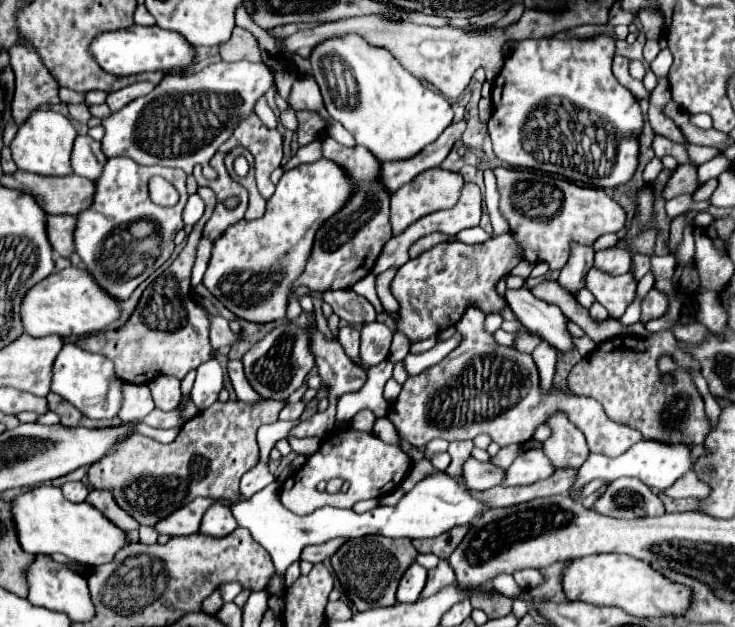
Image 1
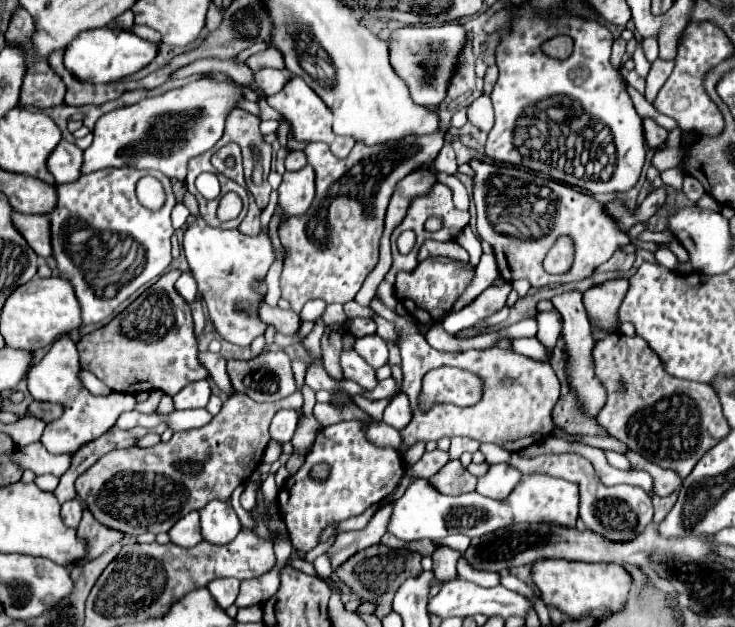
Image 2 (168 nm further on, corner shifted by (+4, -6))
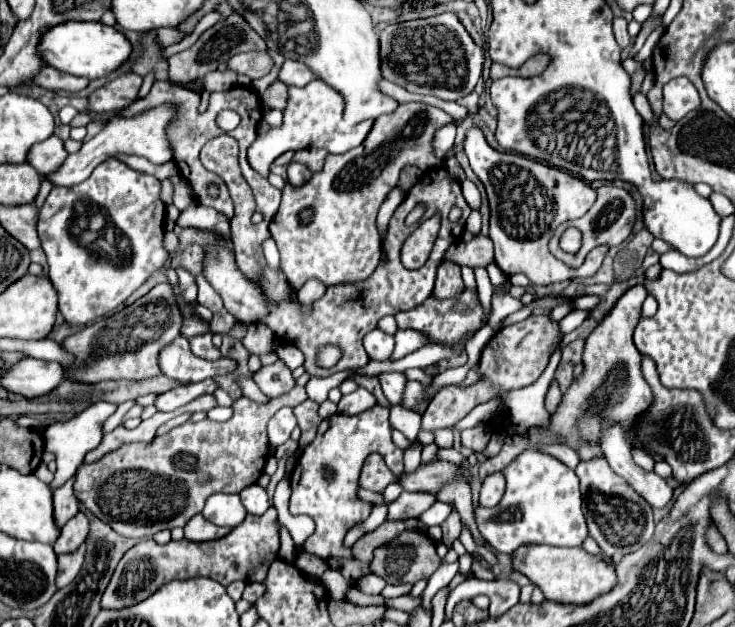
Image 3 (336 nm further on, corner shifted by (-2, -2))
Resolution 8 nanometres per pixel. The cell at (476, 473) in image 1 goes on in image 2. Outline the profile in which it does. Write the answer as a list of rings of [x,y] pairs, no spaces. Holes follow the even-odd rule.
[[[449,460],[437,474],[433,474],[427,480],[433,488],[437,488],[441,494],[459,496],[463,492],[473,492],[477,478],[467,472],[467,468],[459,460]]]

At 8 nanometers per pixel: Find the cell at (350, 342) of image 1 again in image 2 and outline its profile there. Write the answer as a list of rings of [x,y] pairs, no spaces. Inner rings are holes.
[[[349,350],[349,352],[341,354],[341,368],[343,368],[345,378],[357,382],[365,390],[373,390],[377,386],[375,370],[369,364],[365,364],[355,350]]]

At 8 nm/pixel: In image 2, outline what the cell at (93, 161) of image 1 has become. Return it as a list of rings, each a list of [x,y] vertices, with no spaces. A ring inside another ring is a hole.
[[[61,140],[61,144],[57,144],[57,150],[49,154],[47,164],[55,182],[63,184],[63,182],[75,182],[79,178],[81,160],[83,160],[83,152],[75,144]]]

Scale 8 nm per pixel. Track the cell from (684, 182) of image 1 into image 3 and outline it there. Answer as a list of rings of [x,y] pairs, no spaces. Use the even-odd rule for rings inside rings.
[[[599,186],[597,188],[597,200],[595,204],[589,208],[589,212],[583,216],[583,218],[577,218],[577,220],[571,220],[571,222],[563,222],[561,226],[557,226],[551,242],[549,242],[549,250],[555,258],[559,258],[561,262],[565,262],[567,266],[571,268],[579,268],[583,264],[583,258],[587,256],[589,250],[593,250],[595,246],[601,246],[601,244],[607,244],[607,246],[617,246],[621,242],[625,242],[633,230],[633,224],[635,224],[635,200],[631,198],[631,194],[623,188],[617,188],[617,186]],[[569,226],[575,226],[577,230],[581,230],[583,234],[583,246],[579,248],[579,252],[575,254],[569,254],[569,252],[563,252],[559,248],[559,238],[561,234],[569,228]]]

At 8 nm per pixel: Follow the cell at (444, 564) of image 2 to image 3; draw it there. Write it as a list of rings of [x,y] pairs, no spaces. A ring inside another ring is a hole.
[[[453,510],[453,514],[447,518],[445,524],[441,524],[441,528],[443,528],[443,544],[451,550],[453,548],[453,540],[457,540],[459,534],[461,534],[461,522],[459,522],[457,510]]]

